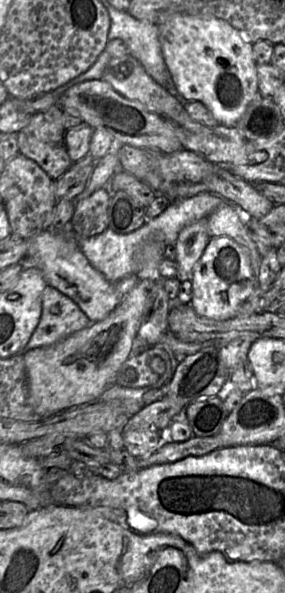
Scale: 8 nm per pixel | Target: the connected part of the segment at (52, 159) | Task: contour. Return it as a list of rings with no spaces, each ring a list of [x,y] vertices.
[[[59,105],[33,115],[27,126],[18,132],[19,153],[34,160],[53,180],[59,179],[73,164],[65,144],[63,109]]]

